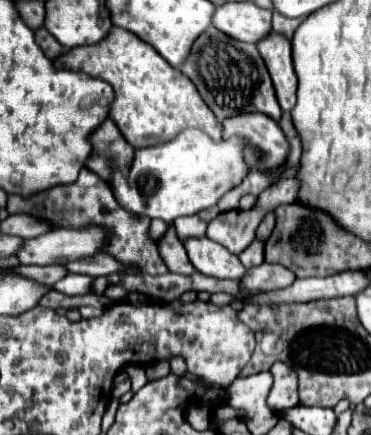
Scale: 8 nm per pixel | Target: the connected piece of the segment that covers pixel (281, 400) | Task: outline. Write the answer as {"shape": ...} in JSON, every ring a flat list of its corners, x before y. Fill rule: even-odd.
{"shape":[[277,361,270,369,273,385,267,397,267,407,281,415,283,411,299,405,297,397,297,373,282,361]]}

